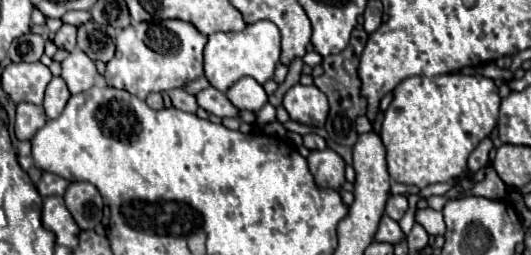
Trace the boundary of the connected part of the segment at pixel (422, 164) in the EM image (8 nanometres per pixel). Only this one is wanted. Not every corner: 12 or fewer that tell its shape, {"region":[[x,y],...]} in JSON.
{"region":[[410,77],[382,121],[390,177],[466,171],[498,125],[492,79]]}

